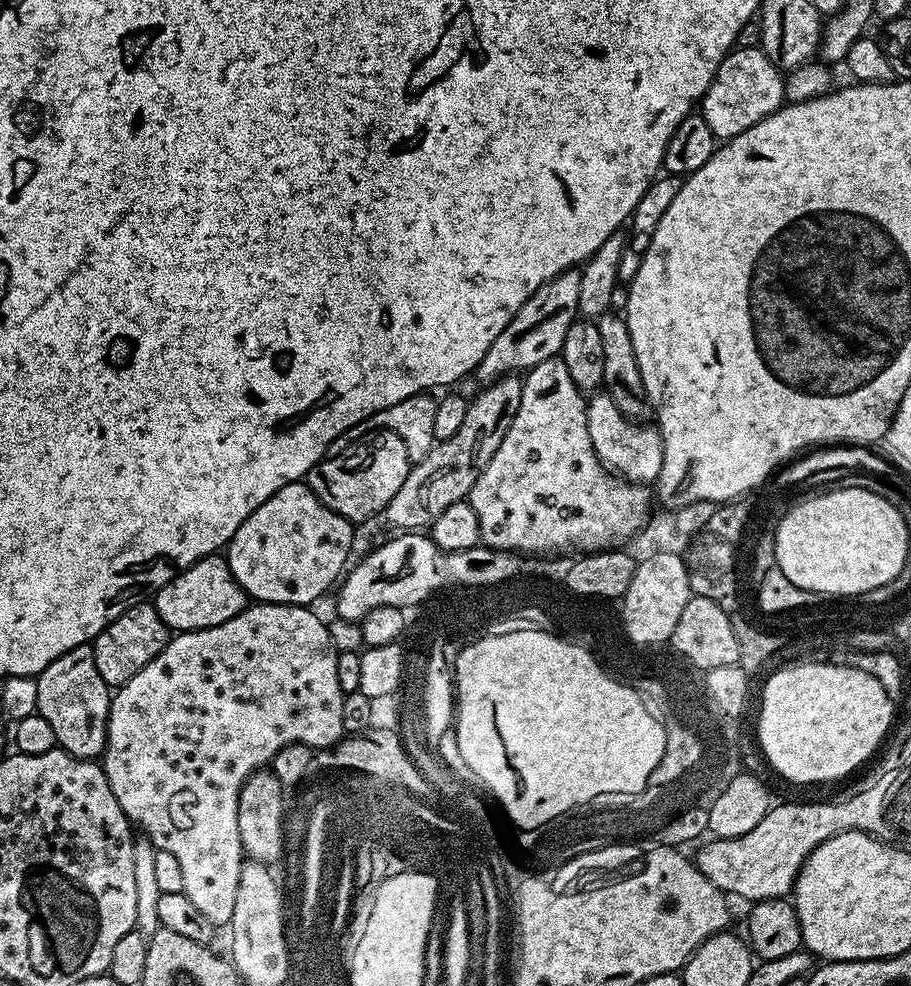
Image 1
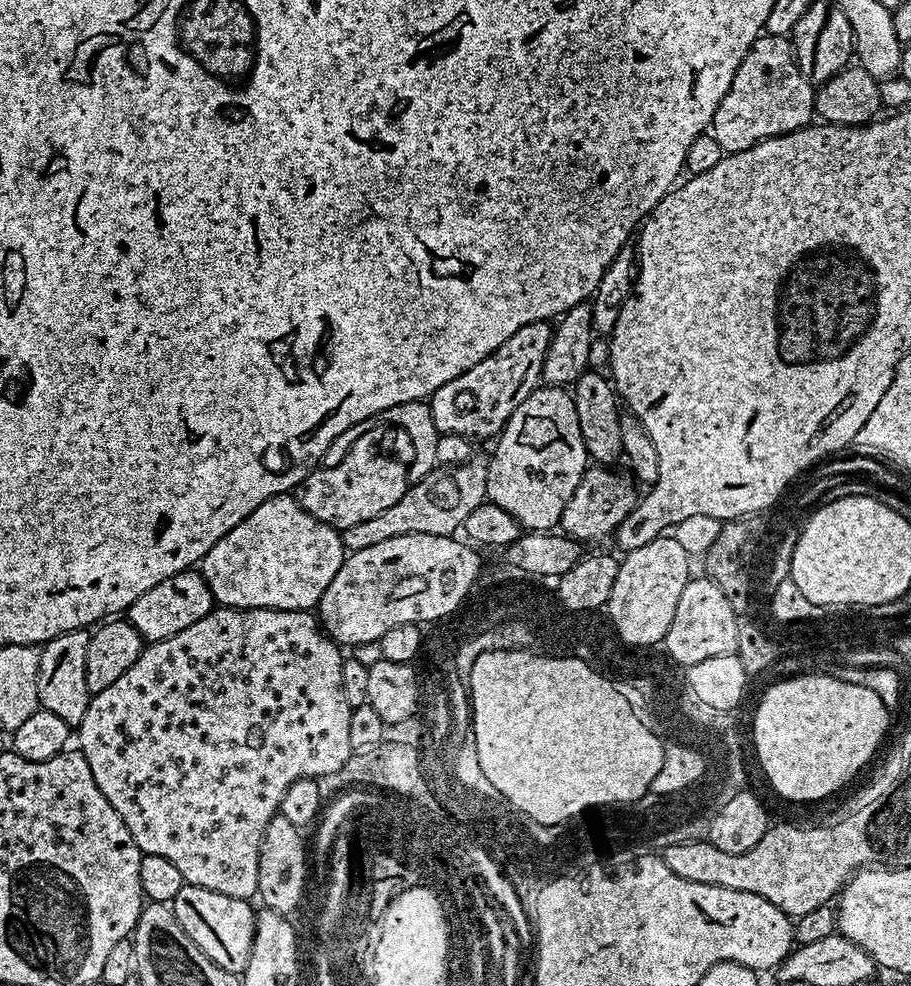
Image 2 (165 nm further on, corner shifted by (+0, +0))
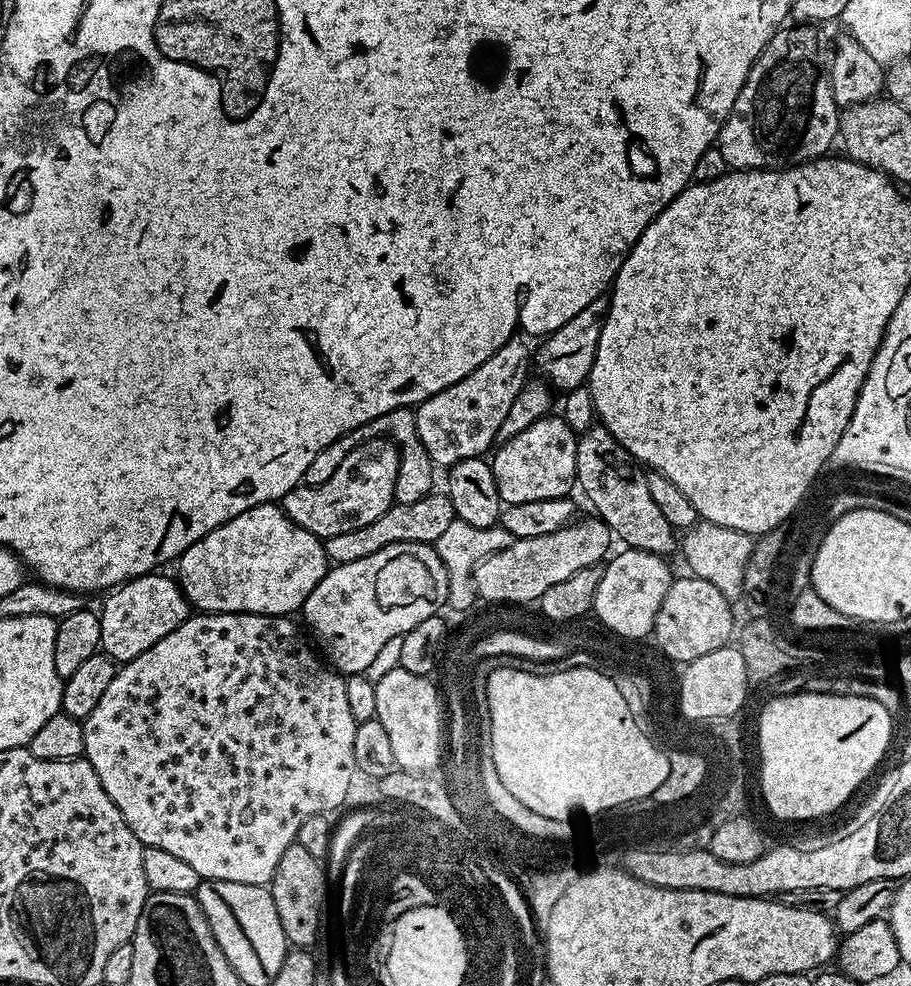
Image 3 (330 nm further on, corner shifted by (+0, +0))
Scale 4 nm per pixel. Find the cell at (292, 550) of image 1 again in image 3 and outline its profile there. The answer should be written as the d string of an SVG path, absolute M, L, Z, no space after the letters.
M276 502L254 506L238 514L238 518L230 518L230 522L210 530L210 534L194 542L194 546L190 546L180 555L179 564L178 583L193 609L204 614L256 612L259 616L288 616L299 613L310 590L314 590L314 586L322 582L330 567L324 541L310 534L310 530L302 530L302 526L294 523Z

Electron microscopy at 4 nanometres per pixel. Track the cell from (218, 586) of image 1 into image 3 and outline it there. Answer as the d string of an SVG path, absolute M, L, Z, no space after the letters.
M164 574L139 576L119 585L103 597L104 605L98 608L100 618L99 651L117 662L138 658L154 642L166 638L170 630L178 630L190 615L188 599L184 597L179 583Z

